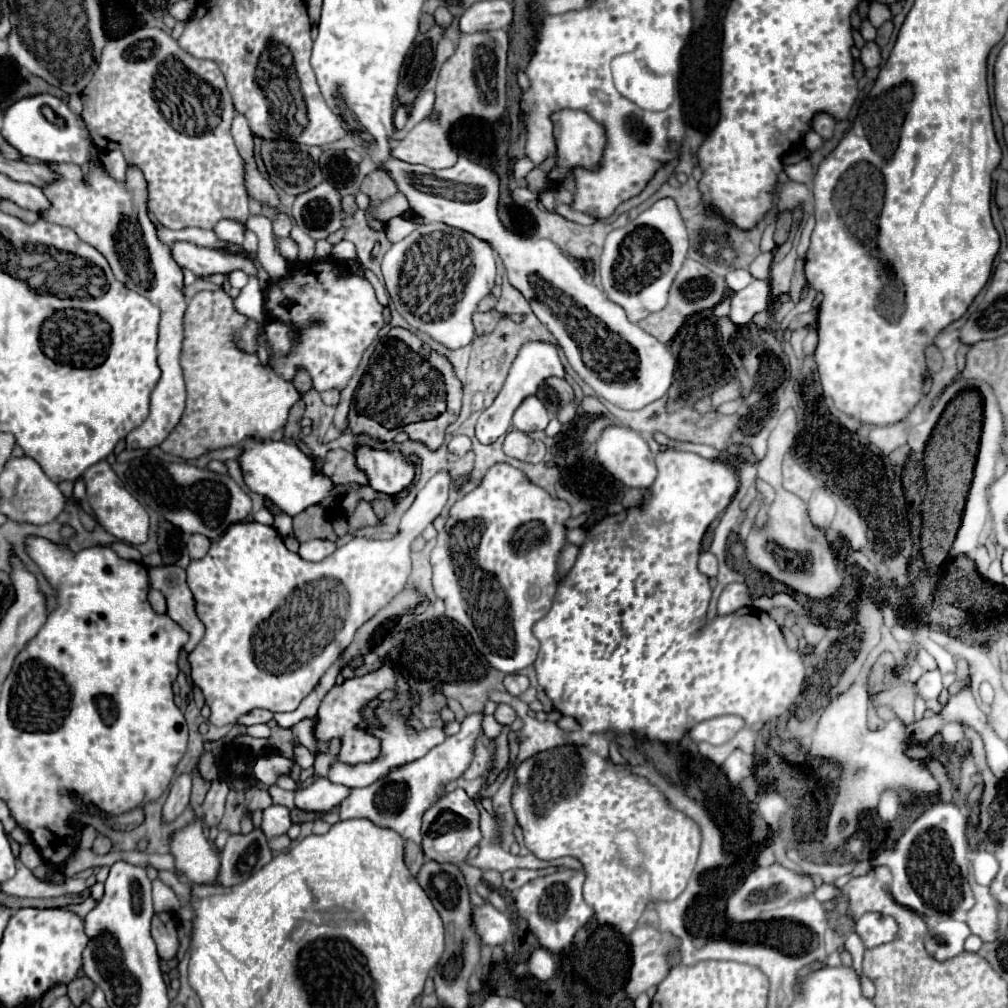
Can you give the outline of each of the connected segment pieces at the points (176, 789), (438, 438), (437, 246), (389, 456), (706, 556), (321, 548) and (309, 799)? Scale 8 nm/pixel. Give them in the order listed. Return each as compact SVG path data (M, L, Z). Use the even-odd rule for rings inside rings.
M191 775L177 777L177 781L171 785L169 797L163 805L161 821L171 823L173 819L177 819L185 811L185 807L189 805L189 795L191 795Z
M445 411L445 413L441 413L439 417L435 417L435 419L431 419L431 421L423 421L423 425L419 425L419 423L409 423L409 425L401 427L401 431L405 431L411 439L417 439L417 441L427 443L431 449L437 449L437 447L441 447L441 443L443 443L445 427L447 427L455 417L457 417L457 413Z
M423 223L411 235L391 245L381 269L395 309L411 327L429 333L449 349L459 349L473 341L471 315L495 285L491 243L445 223Z
M357 445L355 463L367 475L369 487L385 495L397 495L409 487L417 469L399 449L387 451L367 445Z
M709 551L701 553L701 557L699 557L699 571L703 575L707 575L707 577L717 575L717 559L715 559L713 553L709 553Z
M313 539L313 541L301 543L301 547L299 547L299 557L305 559L305 561L323 561L323 559L329 557L335 549L337 549L337 545L335 545L333 541Z
M317 779L313 785L295 793L295 805L301 811L327 813L333 807L337 807L347 795L349 795L347 787L335 785L329 779Z

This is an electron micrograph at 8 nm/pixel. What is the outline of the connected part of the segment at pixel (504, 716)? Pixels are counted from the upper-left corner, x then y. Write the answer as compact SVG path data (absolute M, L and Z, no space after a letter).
M499 705L497 711L495 711L495 719L497 719L501 725L511 725L511 723L517 719L517 715L515 715L515 711L513 711L509 705Z

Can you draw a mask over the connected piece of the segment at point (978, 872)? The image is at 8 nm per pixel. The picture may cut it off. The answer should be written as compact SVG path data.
M979 851L977 857L973 859L973 869L975 869L975 879L979 885L989 885L997 871L999 871L999 863L995 859L993 853L987 853L987 851Z

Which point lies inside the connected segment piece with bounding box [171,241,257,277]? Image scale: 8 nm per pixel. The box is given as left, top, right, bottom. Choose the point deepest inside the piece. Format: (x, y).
(202, 261)

